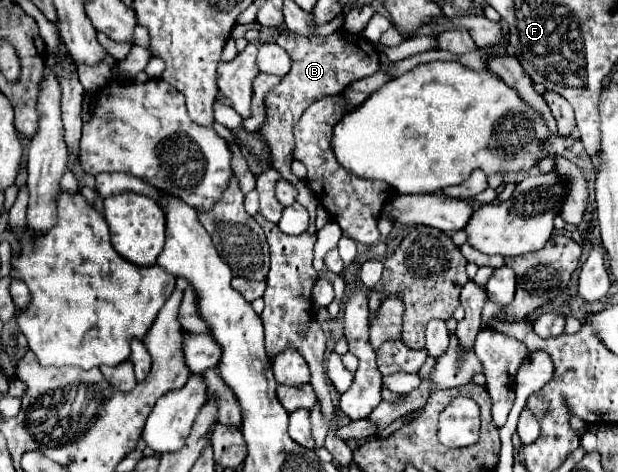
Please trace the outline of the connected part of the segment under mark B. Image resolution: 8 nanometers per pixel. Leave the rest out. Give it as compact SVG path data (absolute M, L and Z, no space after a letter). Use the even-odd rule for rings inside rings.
M337 31L337 33L327 35L327 37L315 35L311 39L301 37L301 35L283 35L281 33L279 39L277 39L277 45L283 47L291 55L293 67L281 79L281 83L267 93L267 97L265 97L267 121L265 121L265 125L259 133L261 133L261 139L269 145L273 167L283 175L283 179L291 181L297 187L297 191L299 191L297 203L303 205L311 215L309 233L317 233L315 226L317 205L315 205L315 199L311 195L311 189L291 173L293 149L295 149L293 127L311 103L315 103L315 101L319 101L321 97L327 97L327 95L339 95L353 81L359 81L363 77L373 75L381 67L379 51L371 41L365 39L365 45L363 45L361 37L357 37L353 33L347 33L347 31Z

